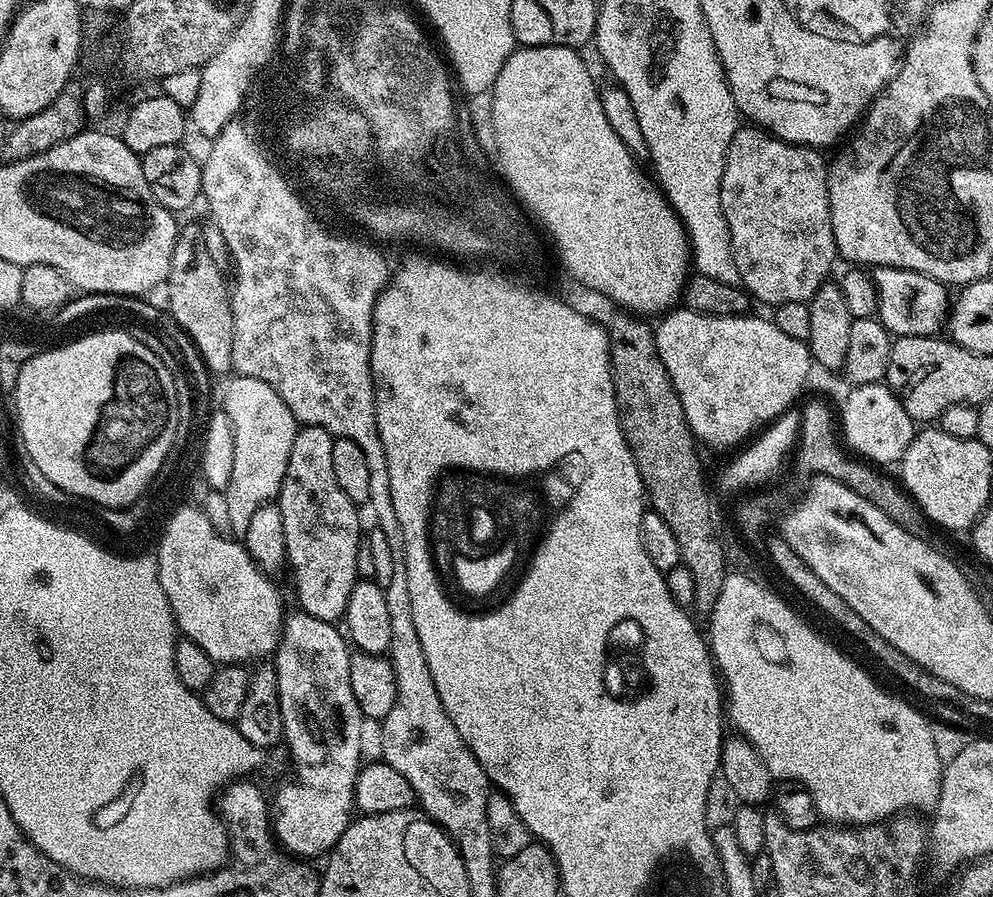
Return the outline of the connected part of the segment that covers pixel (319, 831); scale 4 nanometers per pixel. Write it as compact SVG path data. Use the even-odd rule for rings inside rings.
M303 610L295 611L289 611L284 617L280 645L274 653L274 669L284 727L283 739L292 751L292 768L296 771L296 780L286 781L277 790L276 797L271 797L270 815L276 842L285 852L297 858L323 857L332 851L338 838L342 838L354 819L356 776L362 767L360 747L364 744L366 718L350 686L352 652L345 633L331 620L319 620Z

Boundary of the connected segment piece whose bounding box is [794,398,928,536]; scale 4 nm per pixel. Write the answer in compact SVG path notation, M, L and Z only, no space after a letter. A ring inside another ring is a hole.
M814 398L816 400L810 401L805 407L801 409L800 418L800 431L798 433L798 440L796 445L796 451L794 459L796 458L799 466L809 475L820 475L826 477L832 477L838 482L842 482L848 489L854 490L856 494L861 494L862 498L866 498L868 502L872 502L874 506L878 506L883 513L900 526L902 526L908 533L912 533L915 536L924 536L926 530L925 526L928 526L927 516L921 512L919 505L908 495L907 491L904 491L899 483L893 478L890 479L884 476L879 469L872 467L865 461L852 457L843 447L839 437L835 436L833 426L836 426L836 420L834 414L830 412L829 408L824 404L826 403L823 399Z

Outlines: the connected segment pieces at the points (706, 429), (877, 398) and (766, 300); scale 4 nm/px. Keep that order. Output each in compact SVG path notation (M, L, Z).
M680 306L669 311L659 321L660 325L655 325L658 358L662 358L662 366L666 366L666 374L670 374L672 384L680 395L688 429L701 445L739 449L749 437L791 409L796 404L796 395L805 391L808 371L814 363L807 343L782 334L771 319L764 317L763 320L752 315L707 316Z
M887 383L855 385L842 400L842 406L844 409L838 412L838 420L841 425L844 423L842 436L846 444L848 439L847 447L853 453L876 466L895 465L903 458L918 428Z
M741 126L736 129L734 138L728 147L726 162L722 170L722 214L726 214L726 222L730 230L732 257L740 271L740 284L746 289L749 297L761 300L764 304L775 306L782 302L802 302L807 304L814 298L816 291L826 283L832 272L832 263L837 263L838 253L834 242L834 230L830 226L830 194L828 193L828 164L823 151L806 148L802 144L788 144L779 140L771 132L759 126Z

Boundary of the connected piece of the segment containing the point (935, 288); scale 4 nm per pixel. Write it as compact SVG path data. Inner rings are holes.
M872 268L870 277L876 288L875 315L893 337L934 336L945 327L950 311L950 292L941 280L905 268Z

